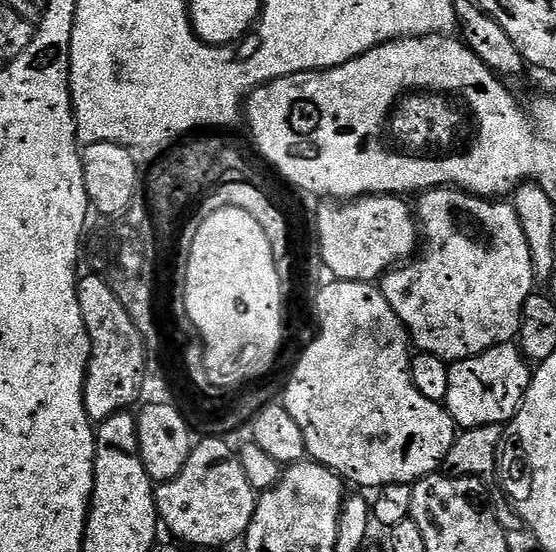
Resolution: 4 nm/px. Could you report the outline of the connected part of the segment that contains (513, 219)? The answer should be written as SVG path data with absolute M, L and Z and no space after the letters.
M454 186L429 188L418 200L417 223L425 247L413 262L391 269L381 281L383 297L393 306L397 318L401 318L414 347L419 352L454 362L512 343L519 335L525 302L537 287L529 242L525 242L525 230L521 230L521 218L514 203L473 196Z

